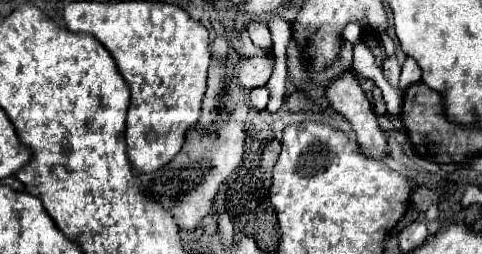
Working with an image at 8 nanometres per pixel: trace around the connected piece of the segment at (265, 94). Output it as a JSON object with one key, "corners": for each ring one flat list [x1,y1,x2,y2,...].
{"corners":[[259,86,259,88,255,88,251,92,251,104,257,110,263,110,267,106,267,102,269,102,269,90,267,90,267,86]]}

